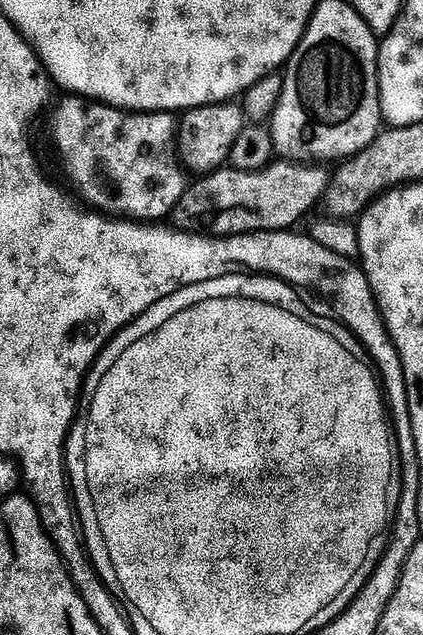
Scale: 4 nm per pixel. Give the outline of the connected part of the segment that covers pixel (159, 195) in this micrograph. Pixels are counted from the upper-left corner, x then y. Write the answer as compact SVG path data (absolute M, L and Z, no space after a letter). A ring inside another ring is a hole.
M83 98L67 99L71 100L65 101L55 116L55 148L59 154L69 152L65 162L73 162L73 166L65 168L66 175L77 178L74 187L92 204L88 205L100 213L136 222L159 222L170 217L189 187L186 174L178 172L176 117L170 112L128 112L105 104L105 120L101 118L97 128L89 128L85 112L81 114L81 108L88 101ZM83 138L91 138L95 146L103 144L107 148L103 148L105 154L99 158L83 158Z

